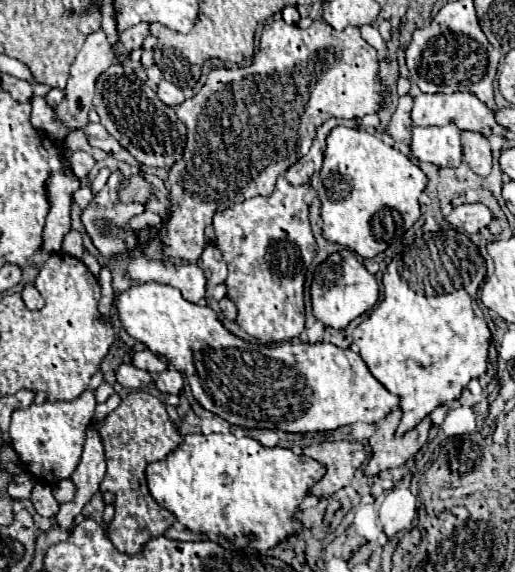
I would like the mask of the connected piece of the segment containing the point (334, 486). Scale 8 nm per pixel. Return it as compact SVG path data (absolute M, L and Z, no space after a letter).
M325 441L305 447L303 453L327 467L323 479L311 489L311 493L321 499L329 499L335 491L345 487L367 459L365 445L357 441Z

